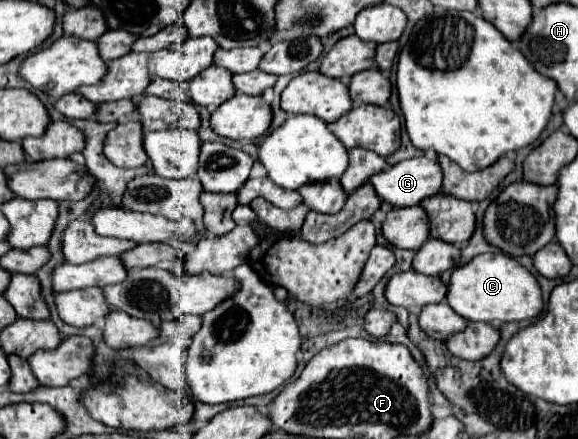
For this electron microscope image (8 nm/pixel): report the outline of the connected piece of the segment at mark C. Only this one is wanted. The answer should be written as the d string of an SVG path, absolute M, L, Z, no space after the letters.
M484 253L468 265L456 267L448 285L448 305L468 321L526 321L534 319L544 309L542 289L538 279L506 253Z

